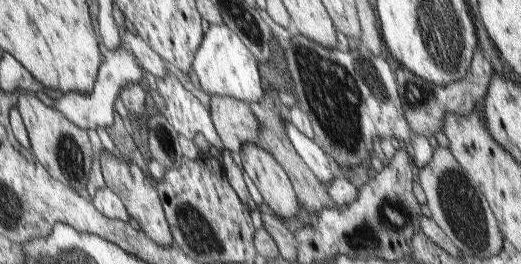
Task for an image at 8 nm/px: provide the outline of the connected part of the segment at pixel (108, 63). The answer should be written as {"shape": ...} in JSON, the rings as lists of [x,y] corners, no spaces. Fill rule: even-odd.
{"shape":[[[127,44],[120,45],[116,50],[107,50],[102,46],[101,76],[98,77],[94,92],[82,94],[79,92],[66,92],[55,100],[57,110],[60,110],[68,120],[86,130],[97,130],[99,127],[108,127],[114,123],[114,102],[120,90],[128,84],[139,83],[144,78],[140,64]]]}

